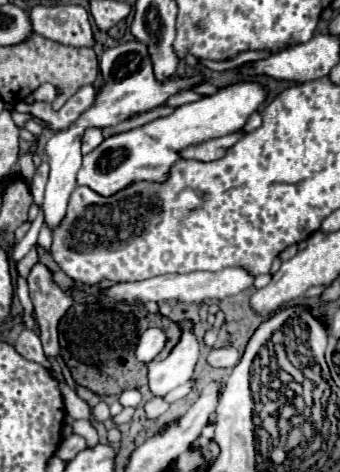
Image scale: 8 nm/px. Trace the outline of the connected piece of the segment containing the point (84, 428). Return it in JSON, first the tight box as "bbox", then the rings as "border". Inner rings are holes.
{"bbox":[73,420,98,446],"border":[[[76,420],[73,424],[73,433],[80,434],[88,440],[88,446],[94,446],[98,442],[98,434],[96,428],[90,420]]]}

